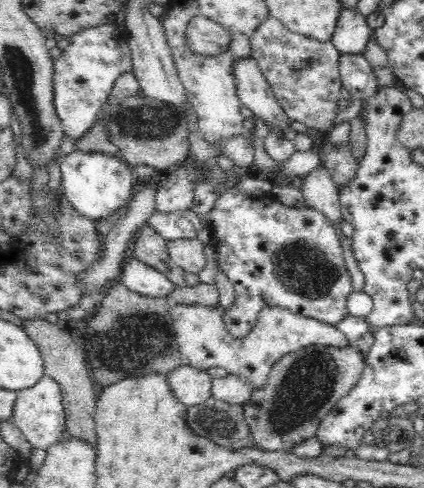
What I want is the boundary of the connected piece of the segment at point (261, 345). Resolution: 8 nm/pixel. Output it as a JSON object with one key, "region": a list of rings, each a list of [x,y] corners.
{"region":[[[220,265],[214,275],[214,285],[218,287],[220,293],[216,307],[188,305],[188,307],[180,307],[174,313],[174,331],[176,331],[180,355],[194,369],[206,371],[210,367],[222,367],[230,377],[240,377],[246,383],[250,383],[252,391],[260,391],[268,385],[272,367],[278,361],[282,361],[284,355],[294,353],[298,349],[308,349],[310,345],[322,345],[322,347],[350,345],[348,337],[336,325],[328,325],[312,317],[302,317],[292,313],[290,309],[280,309],[280,307],[264,307],[262,315],[258,317],[256,329],[248,337],[230,337],[230,333],[224,327],[222,315],[234,303],[236,289]]]}

